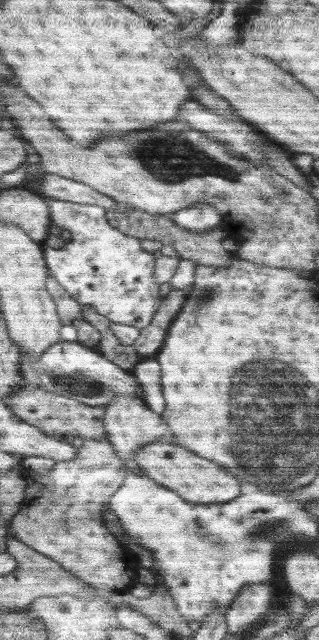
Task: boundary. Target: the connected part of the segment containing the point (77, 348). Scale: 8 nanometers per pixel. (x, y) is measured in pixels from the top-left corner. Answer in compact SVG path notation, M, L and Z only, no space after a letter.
M59 340L48 347L38 358L21 353L19 365L20 376L26 384L37 386L45 391L61 394L79 403L90 406L106 405L114 395L133 396L144 399L144 391L132 371L121 369L116 363L109 361L103 354L79 342Z

